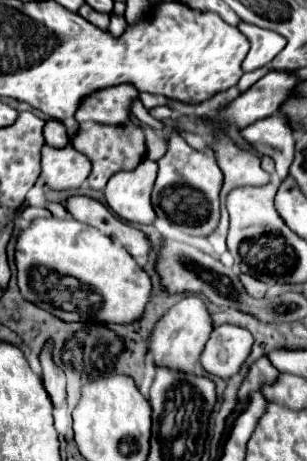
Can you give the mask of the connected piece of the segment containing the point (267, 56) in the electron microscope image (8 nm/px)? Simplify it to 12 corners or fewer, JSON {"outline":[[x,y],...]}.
{"outline":[[239,23],[251,49],[243,71],[255,71],[273,61],[285,47],[275,31]]}

